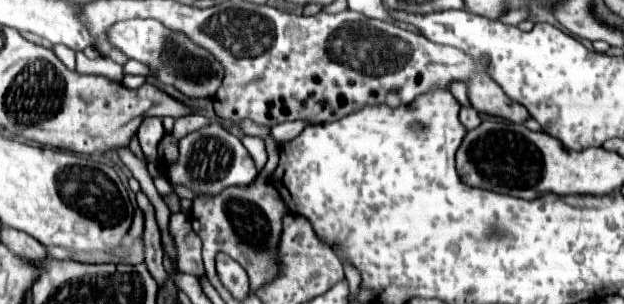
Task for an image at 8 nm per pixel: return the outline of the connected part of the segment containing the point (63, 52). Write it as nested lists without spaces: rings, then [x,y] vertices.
[[[56,44],[52,50],[54,50],[54,54],[68,66],[68,70],[74,70],[74,52],[72,52],[70,48]]]

